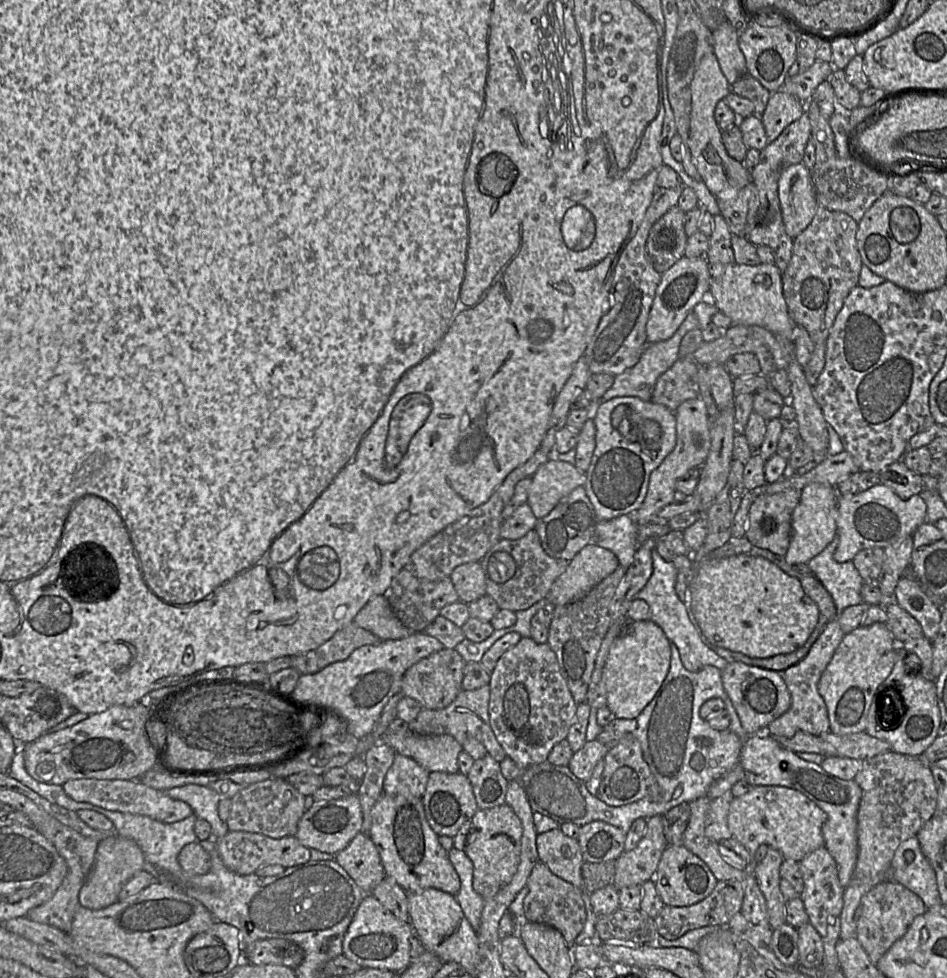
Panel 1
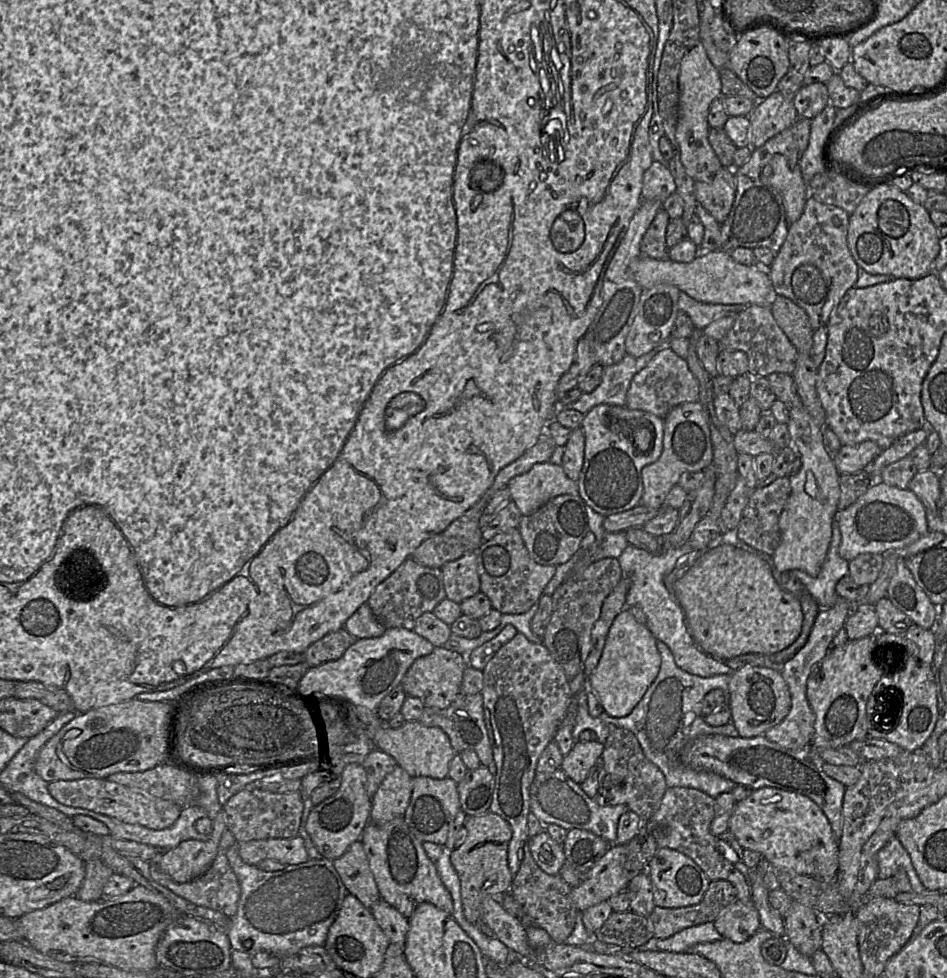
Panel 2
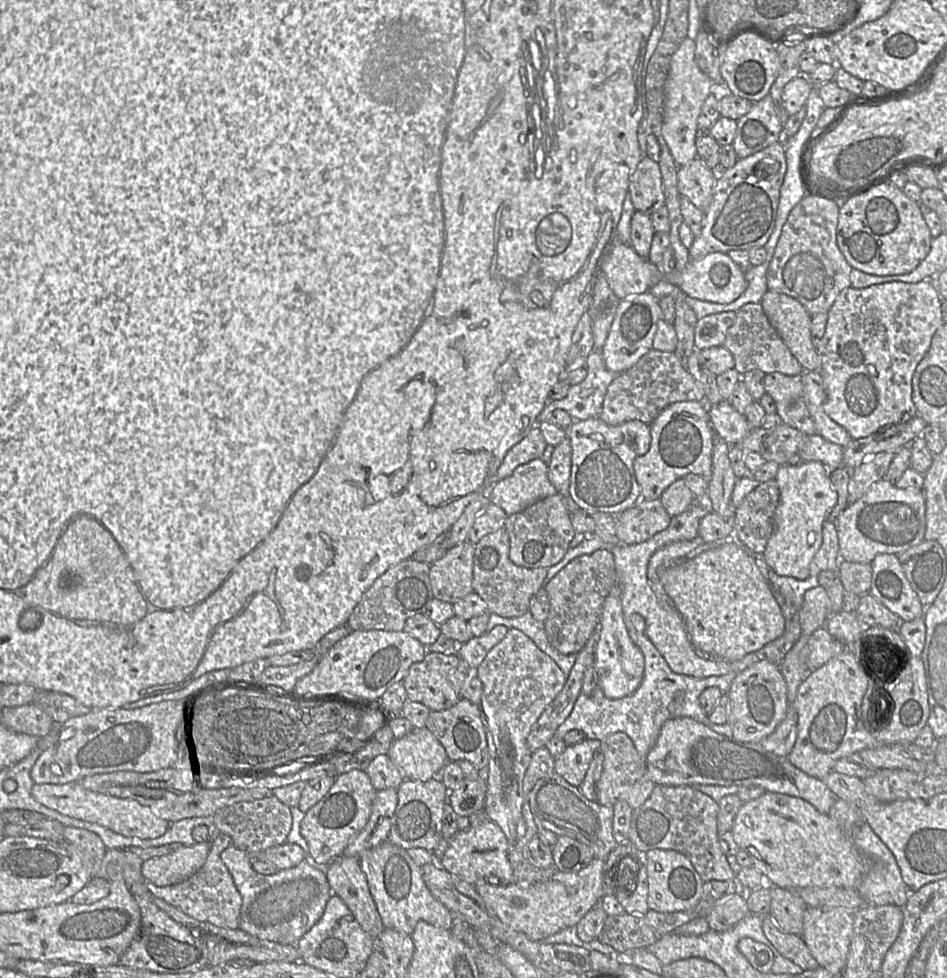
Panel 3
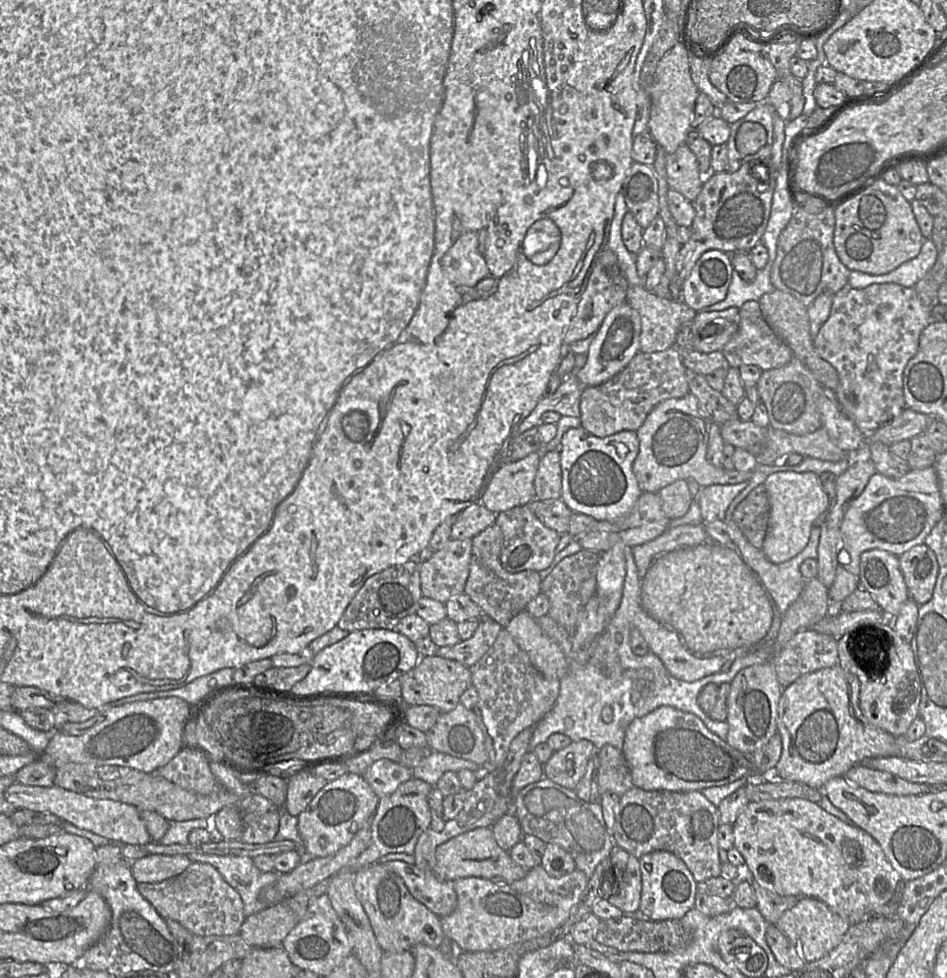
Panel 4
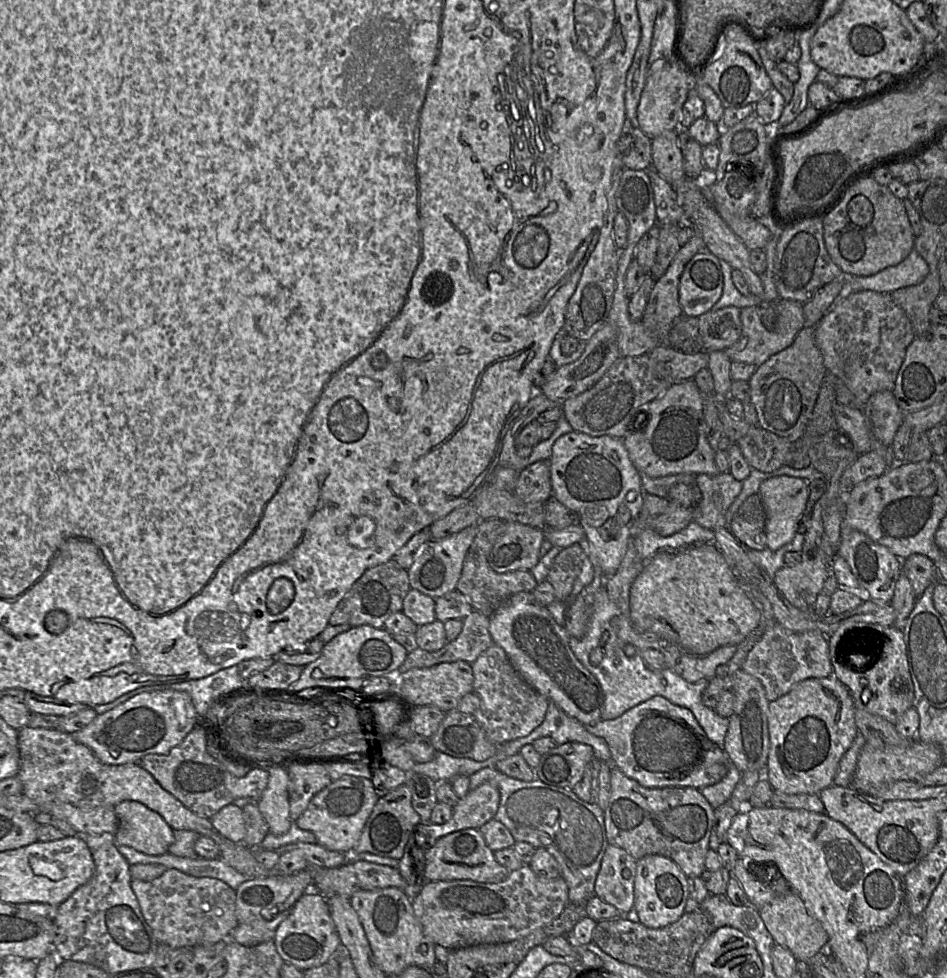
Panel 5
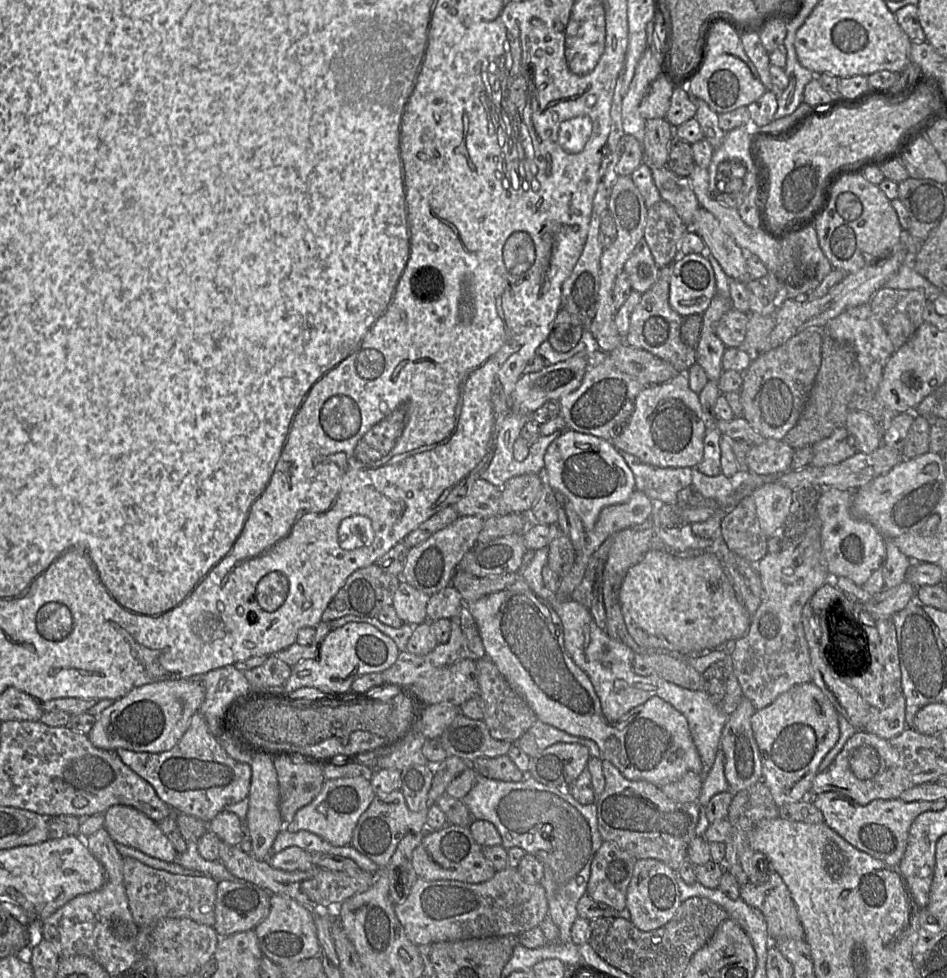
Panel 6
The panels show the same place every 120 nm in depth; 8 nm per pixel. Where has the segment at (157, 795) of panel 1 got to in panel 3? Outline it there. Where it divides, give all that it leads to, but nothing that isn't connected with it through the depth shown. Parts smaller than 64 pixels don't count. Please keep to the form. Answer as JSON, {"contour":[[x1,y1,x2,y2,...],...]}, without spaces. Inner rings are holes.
{"contour":[[79,781,63,785,34,784,31,794,43,806,62,815,101,825,115,833,140,839,154,839,166,833,170,823,133,799,117,798,86,789]]}

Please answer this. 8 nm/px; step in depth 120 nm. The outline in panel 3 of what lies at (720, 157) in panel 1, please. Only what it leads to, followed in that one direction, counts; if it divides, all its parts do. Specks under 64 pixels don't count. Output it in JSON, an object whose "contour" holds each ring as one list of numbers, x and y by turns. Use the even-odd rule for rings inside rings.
{"contour":[[685,38,673,54,665,81,665,101,661,135,678,166,684,166,698,157,695,136,697,119,706,98,715,91,713,81,697,65,695,40]]}

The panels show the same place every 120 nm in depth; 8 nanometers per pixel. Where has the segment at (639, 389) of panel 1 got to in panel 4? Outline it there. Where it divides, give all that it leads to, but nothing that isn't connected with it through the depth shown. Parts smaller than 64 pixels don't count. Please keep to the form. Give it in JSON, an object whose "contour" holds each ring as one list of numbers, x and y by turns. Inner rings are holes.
{"contour":[[586,354,575,355,574,375,566,377,554,394,540,399,533,411,520,424,518,434,544,424,541,417,547,411,580,418,580,398,587,387,576,378,575,373,582,369,586,361]]}

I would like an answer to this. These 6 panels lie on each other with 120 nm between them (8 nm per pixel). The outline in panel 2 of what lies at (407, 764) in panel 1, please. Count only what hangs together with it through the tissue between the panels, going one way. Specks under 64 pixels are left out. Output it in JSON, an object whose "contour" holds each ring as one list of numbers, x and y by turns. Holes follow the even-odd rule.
{"contour":[[400,766,387,774,372,797,370,822,385,824,404,815,412,794,412,777]]}

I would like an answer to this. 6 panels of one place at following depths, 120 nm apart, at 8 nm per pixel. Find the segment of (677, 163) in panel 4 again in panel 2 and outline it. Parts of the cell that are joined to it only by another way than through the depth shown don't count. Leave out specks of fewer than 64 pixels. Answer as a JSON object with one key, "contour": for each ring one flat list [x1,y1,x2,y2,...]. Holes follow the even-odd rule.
{"contour":[[722,167,710,180,695,181,695,197,721,224,727,218,736,192,734,170]]}

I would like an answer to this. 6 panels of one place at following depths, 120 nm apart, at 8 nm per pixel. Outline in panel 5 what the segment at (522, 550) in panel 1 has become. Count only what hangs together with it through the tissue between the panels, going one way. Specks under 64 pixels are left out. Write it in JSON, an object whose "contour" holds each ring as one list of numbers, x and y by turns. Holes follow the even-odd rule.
{"contour":[[499,519,481,520,479,522,476,535,463,561,461,576,456,585,456,590,466,597,473,609,487,617,493,615,513,595,520,592,532,592,538,585,530,571,497,573,490,567,489,554,496,541,504,533,506,523]]}

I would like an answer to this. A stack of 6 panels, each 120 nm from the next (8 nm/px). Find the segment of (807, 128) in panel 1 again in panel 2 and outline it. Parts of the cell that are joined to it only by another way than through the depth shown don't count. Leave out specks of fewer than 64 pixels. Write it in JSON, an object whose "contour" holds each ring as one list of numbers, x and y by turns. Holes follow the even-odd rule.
{"contour":[[790,128,783,130,764,145,754,149,745,164,733,168,736,192,731,210,723,223,720,224,720,248,716,251,729,252,738,247,765,247,777,253,788,234,788,223,780,194,772,186,761,181,763,167,775,154,786,157,791,169,797,167,799,151]]}

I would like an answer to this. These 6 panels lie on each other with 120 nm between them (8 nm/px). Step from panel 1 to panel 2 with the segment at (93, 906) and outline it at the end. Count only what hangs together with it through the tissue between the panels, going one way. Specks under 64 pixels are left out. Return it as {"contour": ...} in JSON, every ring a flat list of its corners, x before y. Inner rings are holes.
{"contour":[[100,859,85,862,85,877,75,897,84,902,100,900,103,887,113,874,112,869]]}

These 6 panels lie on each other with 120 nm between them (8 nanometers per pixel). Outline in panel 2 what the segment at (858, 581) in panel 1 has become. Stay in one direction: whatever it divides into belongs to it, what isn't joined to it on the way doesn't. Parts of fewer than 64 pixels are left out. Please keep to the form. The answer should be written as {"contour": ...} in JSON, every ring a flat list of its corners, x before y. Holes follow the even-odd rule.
{"contour":[[834,520,831,541,819,574,812,577,801,570,789,571,803,583,806,591,815,599,820,610,831,608,841,598,836,592,836,584,849,573,849,561,841,558,838,552,840,541,841,533]]}

